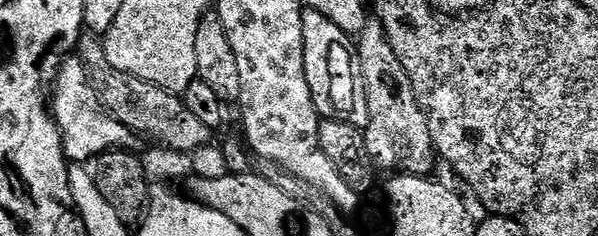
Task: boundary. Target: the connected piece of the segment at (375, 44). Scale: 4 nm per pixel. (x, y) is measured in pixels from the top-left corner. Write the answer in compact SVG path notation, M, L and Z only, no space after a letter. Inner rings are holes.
M369 19L365 22L355 38L354 52L366 87L368 123L363 126L366 151L374 159L375 168L403 171L408 175L431 174L438 154L432 148L428 114L422 111L412 90L410 75L406 75L406 67L398 63L398 55L394 55L394 47L390 47L390 39L386 39L380 21Z

